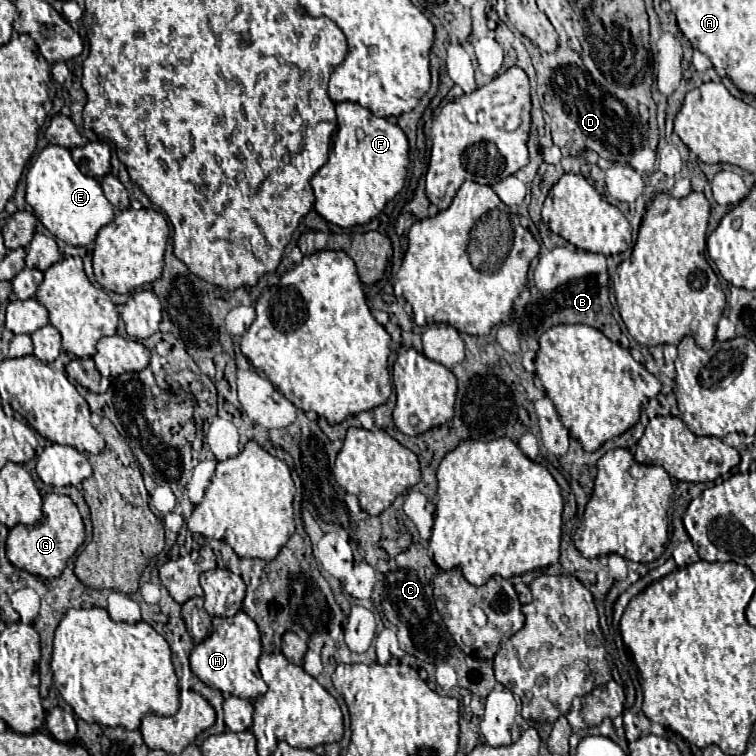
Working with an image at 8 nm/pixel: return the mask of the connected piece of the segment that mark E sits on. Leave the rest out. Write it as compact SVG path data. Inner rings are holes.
M47 145L31 163L27 171L27 203L47 229L69 245L89 245L97 231L115 219L99 181L83 175L73 163L69 149L61 145Z

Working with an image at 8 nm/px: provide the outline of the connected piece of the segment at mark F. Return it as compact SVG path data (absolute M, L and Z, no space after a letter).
M339 103L337 105L337 133L333 137L333 147L329 151L329 161L315 173L311 187L315 193L315 211L329 223L339 227L363 225L375 219L387 201L391 201L405 185L409 165L409 145L405 133L389 123L387 119L375 117L369 109L359 103Z

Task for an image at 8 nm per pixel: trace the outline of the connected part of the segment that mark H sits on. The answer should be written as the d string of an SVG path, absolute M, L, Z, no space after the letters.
M239 611L233 617L225 617L225 619L213 617L211 635L199 645L195 645L189 659L191 659L191 671L205 685L219 689L223 695L235 695L235 697L253 701L267 691L267 685L261 679L261 673L257 669L259 655L261 655L259 629L249 615Z

